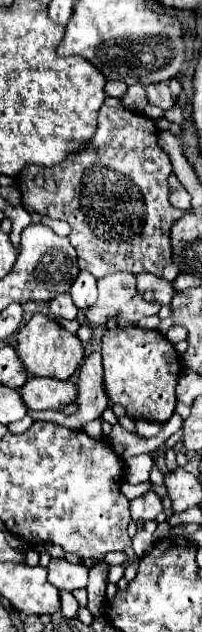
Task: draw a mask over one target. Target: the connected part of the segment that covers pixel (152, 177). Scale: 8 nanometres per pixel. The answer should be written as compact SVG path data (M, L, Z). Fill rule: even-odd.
M102 105L98 111L98 127L90 139L90 145L74 155L68 155L56 167L38 167L26 165L18 179L22 201L26 209L36 211L38 215L46 215L52 219L62 219L70 223L70 243L78 253L78 267L88 271L96 279L110 273L154 273L164 277L166 281L174 281L178 277L178 269L170 257L170 227L184 215L184 211L176 209L168 201L168 175L172 173L172 163L168 155L158 147L156 141L156 125L152 119L128 111L124 107L106 107Z

